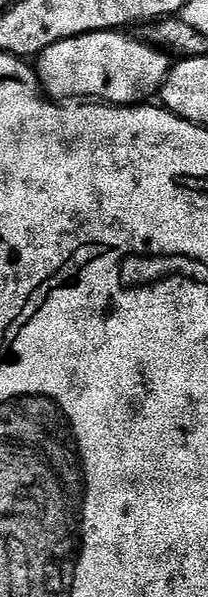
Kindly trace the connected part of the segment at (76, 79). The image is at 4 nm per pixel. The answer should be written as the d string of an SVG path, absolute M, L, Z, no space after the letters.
M97 31L68 41L60 41L37 56L36 70L38 82L49 98L55 101L101 101L119 107L142 105L159 94L162 82L172 66L172 59L167 52L151 47L141 38L129 39L129 34L122 31Z

